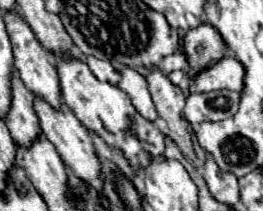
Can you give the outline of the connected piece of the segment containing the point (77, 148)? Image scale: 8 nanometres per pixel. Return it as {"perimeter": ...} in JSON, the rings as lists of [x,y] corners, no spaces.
{"perimeter":[[[35,98],[35,112],[39,116],[41,122],[41,130],[47,136],[47,140],[55,146],[55,150],[59,152],[63,164],[85,184],[93,186],[97,192],[103,192],[103,178],[101,178],[101,162],[95,154],[95,146],[91,140],[91,134],[87,132],[87,128],[75,118],[75,114],[63,106],[59,110],[51,108],[47,102],[43,102],[41,98]]]}

